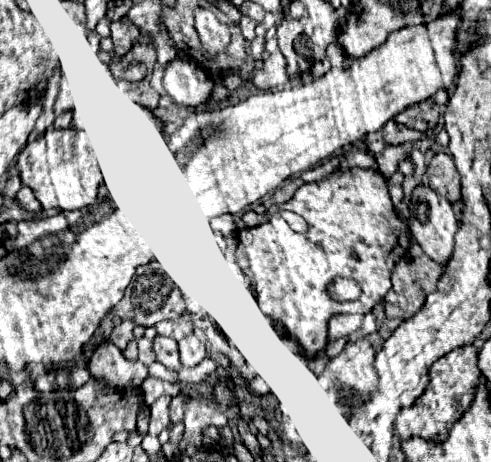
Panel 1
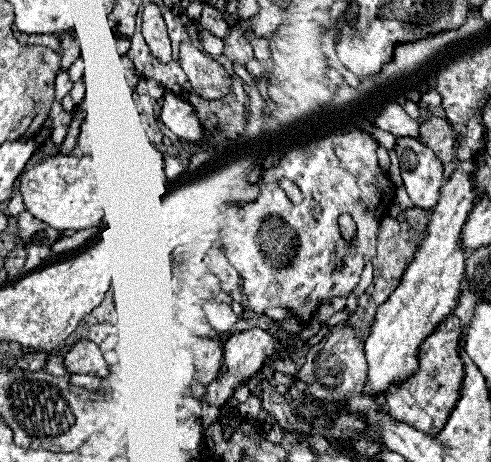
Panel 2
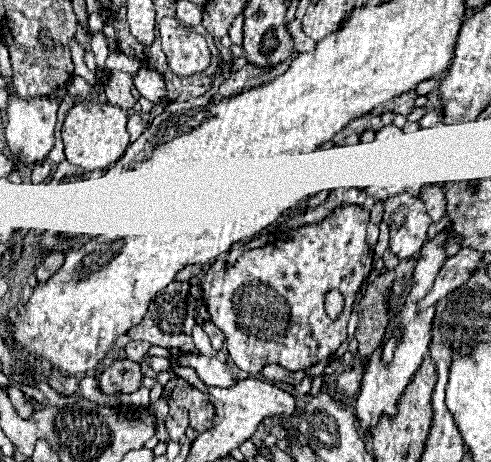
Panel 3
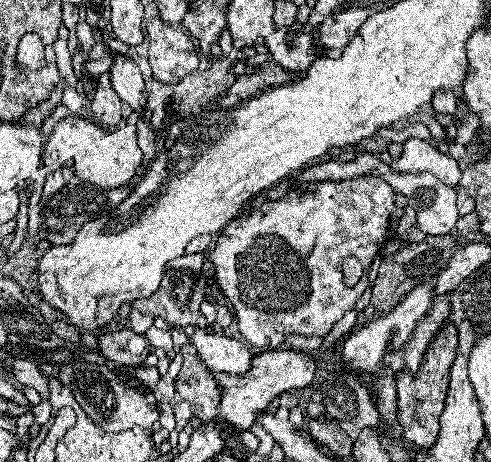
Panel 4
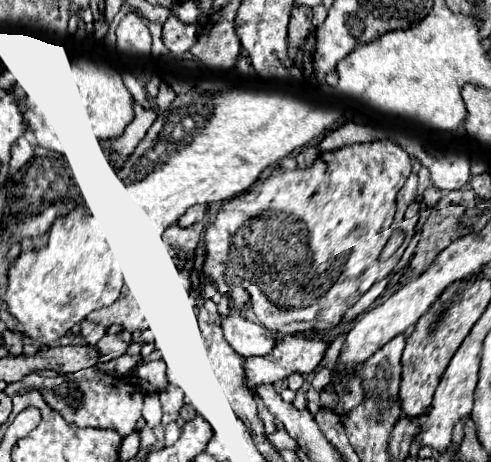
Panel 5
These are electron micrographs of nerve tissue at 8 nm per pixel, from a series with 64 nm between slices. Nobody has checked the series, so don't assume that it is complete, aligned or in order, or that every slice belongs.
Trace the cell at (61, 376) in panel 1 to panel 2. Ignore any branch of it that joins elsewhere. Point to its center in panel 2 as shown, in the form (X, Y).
(34, 362)

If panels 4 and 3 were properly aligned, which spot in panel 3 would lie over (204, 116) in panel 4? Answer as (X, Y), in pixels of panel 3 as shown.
(188, 110)

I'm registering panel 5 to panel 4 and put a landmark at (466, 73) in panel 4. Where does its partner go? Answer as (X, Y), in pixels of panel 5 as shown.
(463, 116)

